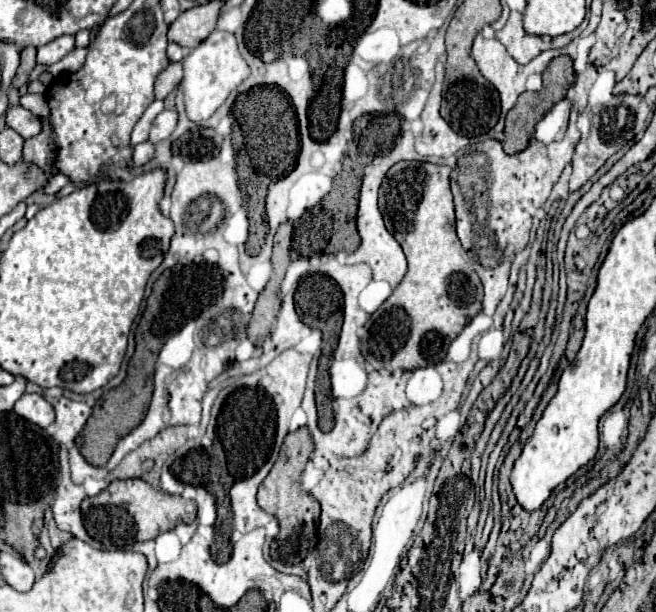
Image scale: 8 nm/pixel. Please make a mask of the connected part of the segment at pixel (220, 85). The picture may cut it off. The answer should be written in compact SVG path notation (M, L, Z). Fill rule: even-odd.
M214 30L184 60L184 78L180 82L180 88L184 92L188 118L192 122L208 120L226 102L230 92L248 78L248 74L250 74L250 68L246 66L246 60L238 52L234 34L224 30Z

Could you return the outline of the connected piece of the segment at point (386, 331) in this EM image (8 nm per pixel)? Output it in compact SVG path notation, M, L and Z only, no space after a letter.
M398 162L394 164L380 188L380 212L386 228L402 246L408 258L408 272L396 286L392 296L370 316L366 322L368 340L362 348L364 358L376 368L394 370L416 370L432 366L444 360L450 342L462 332L462 328L482 310L482 284L474 272L470 258L458 242L455 230L455 211L450 194L450 168L434 166L428 162Z

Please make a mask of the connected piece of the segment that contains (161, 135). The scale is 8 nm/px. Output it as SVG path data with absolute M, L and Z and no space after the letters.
M164 110L164 112L160 112L160 114L154 118L152 126L150 126L148 140L150 140L152 144L156 144L156 142L160 142L160 140L166 140L166 138L174 132L176 122L178 122L178 112L176 112L176 110Z

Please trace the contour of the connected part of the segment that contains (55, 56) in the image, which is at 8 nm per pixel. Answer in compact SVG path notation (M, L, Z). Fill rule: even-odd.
M62 36L54 42L48 42L46 46L38 48L38 64L52 66L60 62L70 50L74 50L74 36Z

